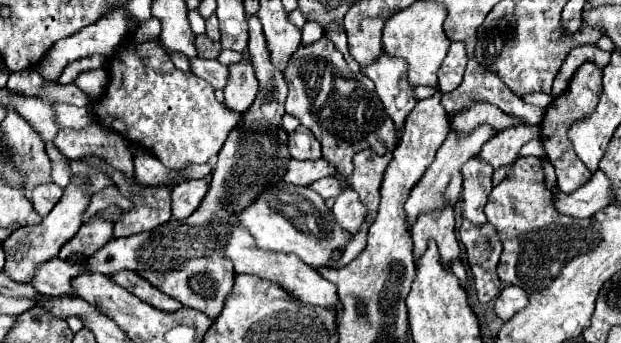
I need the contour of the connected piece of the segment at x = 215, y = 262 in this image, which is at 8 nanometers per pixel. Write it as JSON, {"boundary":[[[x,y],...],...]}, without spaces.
{"boundary":[[[248,17],[248,25],[248,57],[254,65],[260,89],[254,103],[248,107],[248,111],[242,113],[240,123],[230,131],[224,147],[220,149],[212,171],[210,189],[202,205],[184,221],[170,219],[152,231],[110,239],[90,259],[84,259],[88,271],[92,273],[102,273],[108,277],[120,271],[140,273],[162,293],[178,299],[184,307],[208,313],[208,317],[220,315],[224,301],[234,285],[234,265],[224,255],[226,239],[230,237],[232,227],[238,225],[234,215],[256,201],[268,185],[282,179],[292,159],[288,151],[288,133],[282,129],[288,85],[282,71],[276,69],[270,61],[270,51],[266,47],[266,37],[258,17]]]}

